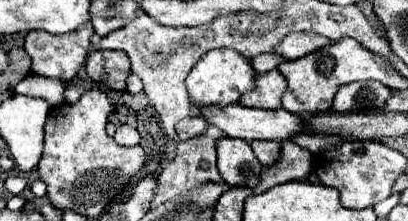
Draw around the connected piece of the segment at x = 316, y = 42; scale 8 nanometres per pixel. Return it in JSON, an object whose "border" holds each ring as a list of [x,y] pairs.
{"border":[[[291,33],[279,43],[279,47],[275,47],[275,53],[283,55],[285,59],[299,59],[329,43],[333,41],[317,33]]]}

